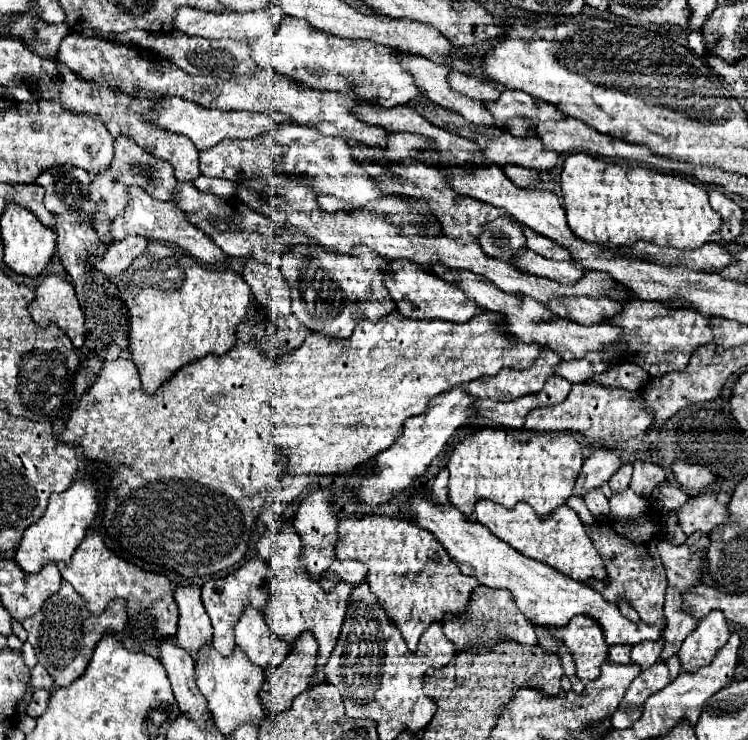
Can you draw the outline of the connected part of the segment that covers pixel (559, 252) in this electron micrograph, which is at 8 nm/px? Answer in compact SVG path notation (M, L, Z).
M523 226L523 234L527 238L527 246L535 252L539 252L541 256L549 258L549 260L563 260L563 262L569 262L569 264L575 264L573 256L567 252L567 248L563 248L561 244L557 244L555 240L551 238L545 238L545 236L539 236L537 232L533 232L531 228Z

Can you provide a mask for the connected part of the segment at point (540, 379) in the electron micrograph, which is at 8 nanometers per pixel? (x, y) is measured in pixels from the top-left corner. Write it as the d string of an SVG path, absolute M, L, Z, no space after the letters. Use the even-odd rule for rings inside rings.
M547 350L529 370L503 368L503 372L487 378L479 378L467 384L471 396L477 398L495 398L495 400L515 400L525 394L539 392L547 378L555 374L555 368L561 364L561 356L553 350Z

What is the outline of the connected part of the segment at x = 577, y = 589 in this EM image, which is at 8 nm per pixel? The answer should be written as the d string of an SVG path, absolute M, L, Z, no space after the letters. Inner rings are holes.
M415 492L409 496L409 508L413 510L415 524L423 530L429 530L447 550L451 560L459 566L459 570L467 576L477 578L481 584L491 588L507 588L513 592L519 610L535 624L543 626L565 626L577 614L589 614L595 618L605 632L607 644L639 644L643 640L655 640L661 636L665 628L665 620L659 624L643 624L627 620L619 608L607 604L597 592L593 592L583 582L571 580L549 568L539 560L531 560L511 548L507 542L499 540L487 526L477 520L467 520L463 512L459 512L453 504L437 504L431 500L431 494Z

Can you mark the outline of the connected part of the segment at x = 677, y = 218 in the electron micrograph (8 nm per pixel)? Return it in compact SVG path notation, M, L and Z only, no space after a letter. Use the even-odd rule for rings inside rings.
M573 152L565 158L561 172L561 194L567 222L573 234L581 240L595 244L609 242L611 246L627 246L643 238L657 246L699 248L699 244L713 240L711 234L719 232L721 224L721 216L709 206L709 196L703 186L693 184L683 176L663 174L641 166L621 166L619 163L603 162L585 152Z

